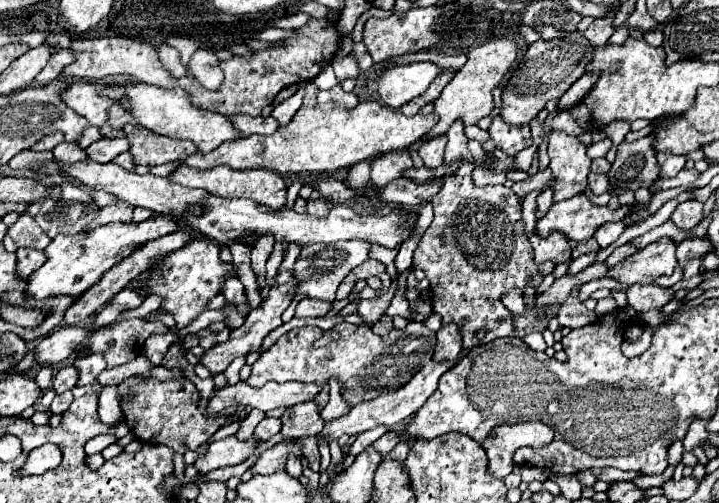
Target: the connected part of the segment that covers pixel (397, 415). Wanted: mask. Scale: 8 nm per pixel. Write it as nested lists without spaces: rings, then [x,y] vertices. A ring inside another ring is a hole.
[[[429,361],[419,373],[417,377],[413,377],[407,385],[403,385],[401,389],[393,391],[393,393],[387,393],[387,395],[379,395],[377,399],[371,399],[371,401],[363,401],[361,405],[355,405],[347,415],[343,417],[337,417],[337,419],[331,419],[331,421],[325,421],[325,427],[323,431],[317,435],[317,441],[323,443],[331,443],[331,441],[337,441],[341,435],[359,435],[363,431],[369,431],[373,427],[379,427],[379,425],[385,425],[385,427],[391,427],[391,425],[397,425],[399,421],[411,417],[427,399],[429,395],[435,393],[437,389],[437,381],[439,377],[449,369],[453,367],[457,361]]]

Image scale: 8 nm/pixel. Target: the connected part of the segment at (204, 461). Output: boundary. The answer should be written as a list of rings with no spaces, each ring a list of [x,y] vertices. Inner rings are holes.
[[[235,435],[213,441],[207,447],[207,453],[197,457],[193,467],[197,467],[199,473],[209,473],[209,471],[219,469],[219,467],[237,465],[237,463],[245,461],[249,455],[253,455],[255,445],[257,445],[255,437],[251,437],[249,441],[239,441]]]

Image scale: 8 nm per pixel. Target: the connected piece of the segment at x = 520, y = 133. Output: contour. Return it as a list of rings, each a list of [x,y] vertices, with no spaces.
[[[497,115],[489,127],[489,135],[491,139],[495,141],[495,145],[509,153],[509,155],[515,155],[519,153],[521,149],[525,149],[527,145],[531,145],[531,133],[529,133],[529,125],[507,125],[501,121],[501,117]]]

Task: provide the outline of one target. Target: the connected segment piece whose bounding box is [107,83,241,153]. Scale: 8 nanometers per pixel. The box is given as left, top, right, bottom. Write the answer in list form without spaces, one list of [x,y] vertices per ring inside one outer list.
[[[137,83],[131,87],[117,85],[117,87],[107,89],[107,97],[121,99],[123,95],[129,97],[129,103],[125,103],[125,109],[129,109],[133,113],[133,117],[145,129],[159,133],[159,135],[173,137],[173,139],[189,139],[195,143],[195,147],[201,153],[209,153],[209,151],[217,149],[221,143],[241,137],[241,133],[237,133],[237,129],[233,127],[229,117],[213,113],[213,111],[197,109],[183,89],[163,89],[163,87],[145,85],[145,83]]]

